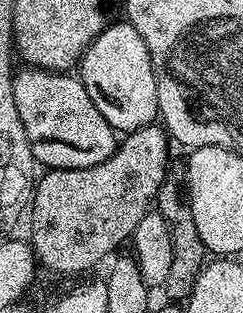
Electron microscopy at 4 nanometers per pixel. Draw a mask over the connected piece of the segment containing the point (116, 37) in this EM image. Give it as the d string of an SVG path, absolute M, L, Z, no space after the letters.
M111 21L105 30L98 33L94 43L82 53L80 77L88 96L92 96L92 104L100 108L100 116L104 116L115 131L138 130L151 125L159 117L152 60L140 32L136 32L130 22Z

